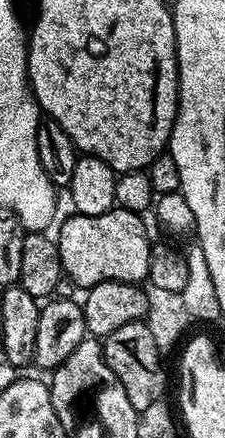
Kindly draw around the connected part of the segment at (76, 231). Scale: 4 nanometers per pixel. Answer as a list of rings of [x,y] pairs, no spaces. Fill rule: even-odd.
[[[118,206],[96,216],[71,214],[57,231],[64,277],[71,279],[75,286],[81,286],[83,290],[110,280],[130,284],[146,281],[153,240],[147,237],[143,219],[140,213]]]

